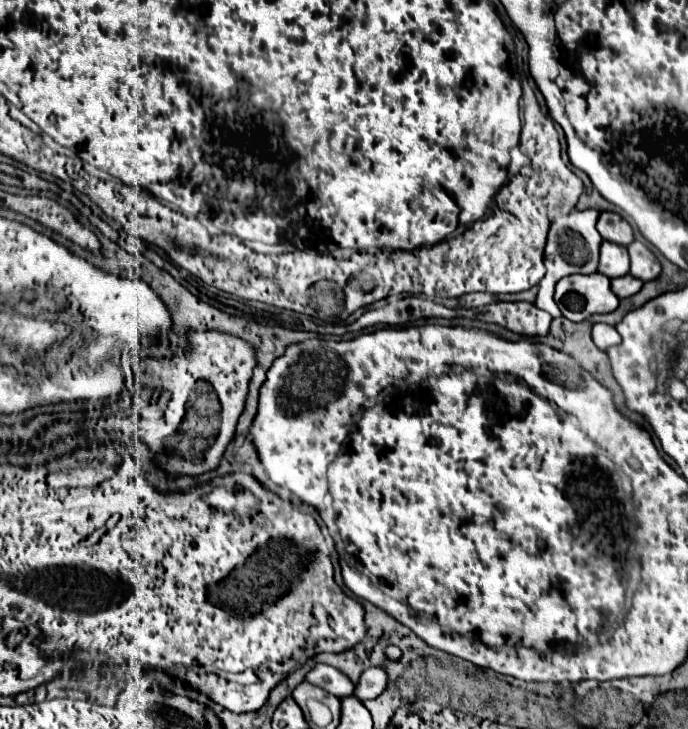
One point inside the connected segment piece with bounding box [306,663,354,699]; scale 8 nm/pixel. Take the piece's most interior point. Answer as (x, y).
(324, 676)

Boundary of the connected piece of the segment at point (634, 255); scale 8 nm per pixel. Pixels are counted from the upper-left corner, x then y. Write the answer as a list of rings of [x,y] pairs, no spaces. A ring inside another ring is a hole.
[[[634,241],[632,245],[628,245],[628,255],[630,255],[630,275],[632,277],[646,283],[660,275],[660,263],[646,245]]]

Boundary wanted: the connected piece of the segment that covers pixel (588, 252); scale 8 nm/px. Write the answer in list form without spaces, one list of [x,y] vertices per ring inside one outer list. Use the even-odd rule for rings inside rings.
[[[586,209],[586,211],[572,211],[568,215],[556,217],[554,223],[550,225],[548,231],[548,241],[546,241],[546,251],[544,251],[544,263],[546,263],[546,275],[540,281],[540,289],[536,295],[534,305],[538,309],[548,311],[552,317],[560,317],[560,309],[554,303],[554,285],[572,273],[596,273],[598,267],[598,249],[602,243],[600,233],[596,231],[596,221],[598,221],[598,211]]]

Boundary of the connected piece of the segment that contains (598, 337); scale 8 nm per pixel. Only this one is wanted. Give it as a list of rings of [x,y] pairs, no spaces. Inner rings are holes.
[[[596,323],[596,325],[592,327],[592,341],[596,343],[598,349],[606,351],[608,347],[620,343],[620,335],[618,335],[618,331],[616,331],[612,325]]]

